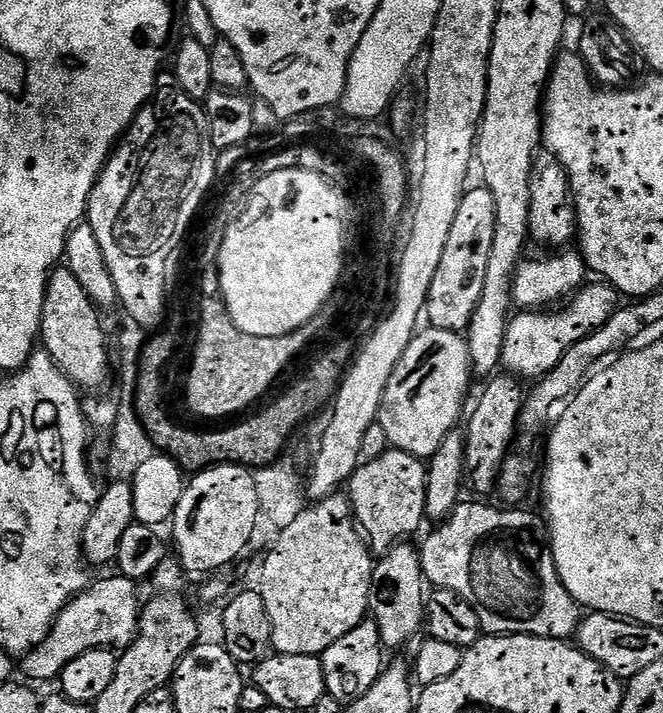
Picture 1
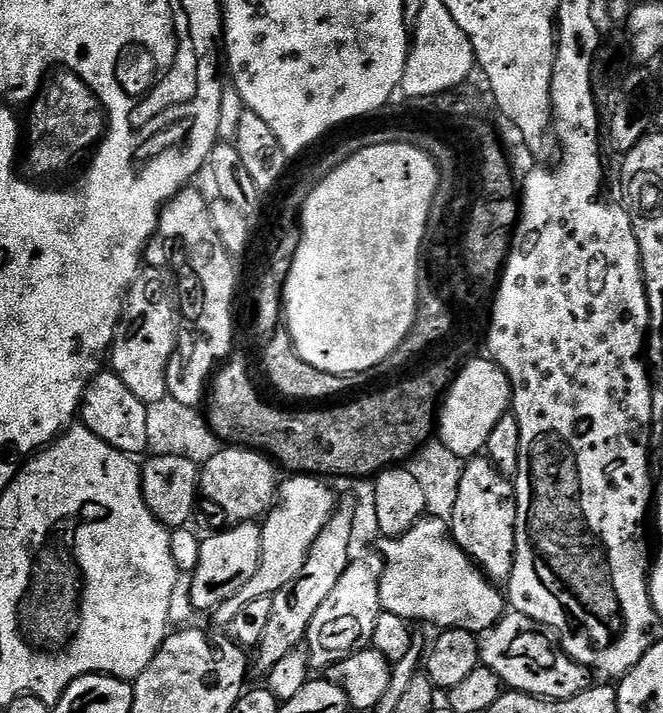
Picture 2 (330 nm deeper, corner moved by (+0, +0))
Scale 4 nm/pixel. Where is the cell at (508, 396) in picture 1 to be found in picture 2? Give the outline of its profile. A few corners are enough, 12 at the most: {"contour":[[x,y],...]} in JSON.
{"contour":[[465,463],[450,535],[491,583],[510,578],[516,493]]}

